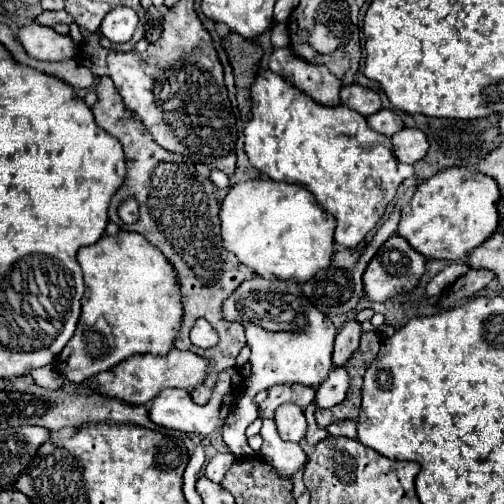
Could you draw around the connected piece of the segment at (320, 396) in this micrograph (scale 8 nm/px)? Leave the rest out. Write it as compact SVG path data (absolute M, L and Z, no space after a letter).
M344 366L340 368L332 368L328 380L324 384L320 384L318 392L316 392L316 400L314 404L318 408L330 408L334 404L340 404L344 398L346 398L346 392L348 392L348 372Z

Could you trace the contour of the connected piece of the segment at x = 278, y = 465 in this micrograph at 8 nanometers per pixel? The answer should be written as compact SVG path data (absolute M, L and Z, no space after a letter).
M264 420L260 434L264 438L264 444L260 448L260 456L276 470L276 474L280 478L292 482L294 474L300 472L308 462L306 452L302 450L300 444L284 442L276 432L274 420Z

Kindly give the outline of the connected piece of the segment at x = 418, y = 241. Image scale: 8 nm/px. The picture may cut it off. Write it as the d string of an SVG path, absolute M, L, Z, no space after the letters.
M456 166L446 168L418 184L410 202L402 206L398 234L426 258L442 258L452 262L462 260L484 240L488 240L492 232L496 232L500 224L500 214L496 208L498 200L500 188L486 174Z

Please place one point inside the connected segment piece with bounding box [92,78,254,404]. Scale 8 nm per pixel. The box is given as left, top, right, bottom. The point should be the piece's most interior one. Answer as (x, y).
(179, 211)

